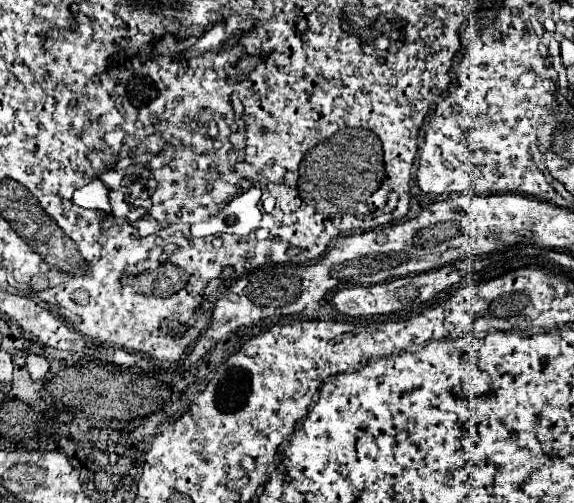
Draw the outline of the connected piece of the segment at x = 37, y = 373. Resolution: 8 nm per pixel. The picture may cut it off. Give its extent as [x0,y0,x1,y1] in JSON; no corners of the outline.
[28,355,50,379]

